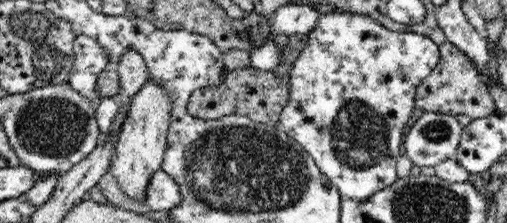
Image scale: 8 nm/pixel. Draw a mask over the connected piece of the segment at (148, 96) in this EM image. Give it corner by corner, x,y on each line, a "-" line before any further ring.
146,81
142,89
131,97
128,107
124,125
117,135
115,154
112,156
109,171
114,175
124,194
144,203
148,199
146,189
149,187
149,181
152,180
153,173
162,167
167,146
169,114
172,109
167,93
159,85
150,84
149,81

